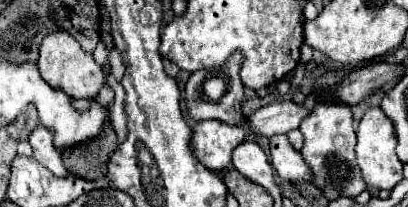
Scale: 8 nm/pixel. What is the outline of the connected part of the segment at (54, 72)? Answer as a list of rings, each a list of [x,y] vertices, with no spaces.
[[[65,30],[51,32],[41,42],[39,72],[51,86],[63,88],[71,98],[89,98],[89,96],[93,98],[101,90],[105,80],[103,68],[93,60],[93,54],[85,52],[81,44],[77,44],[77,40],[73,40],[73,36],[69,36],[69,32]]]

